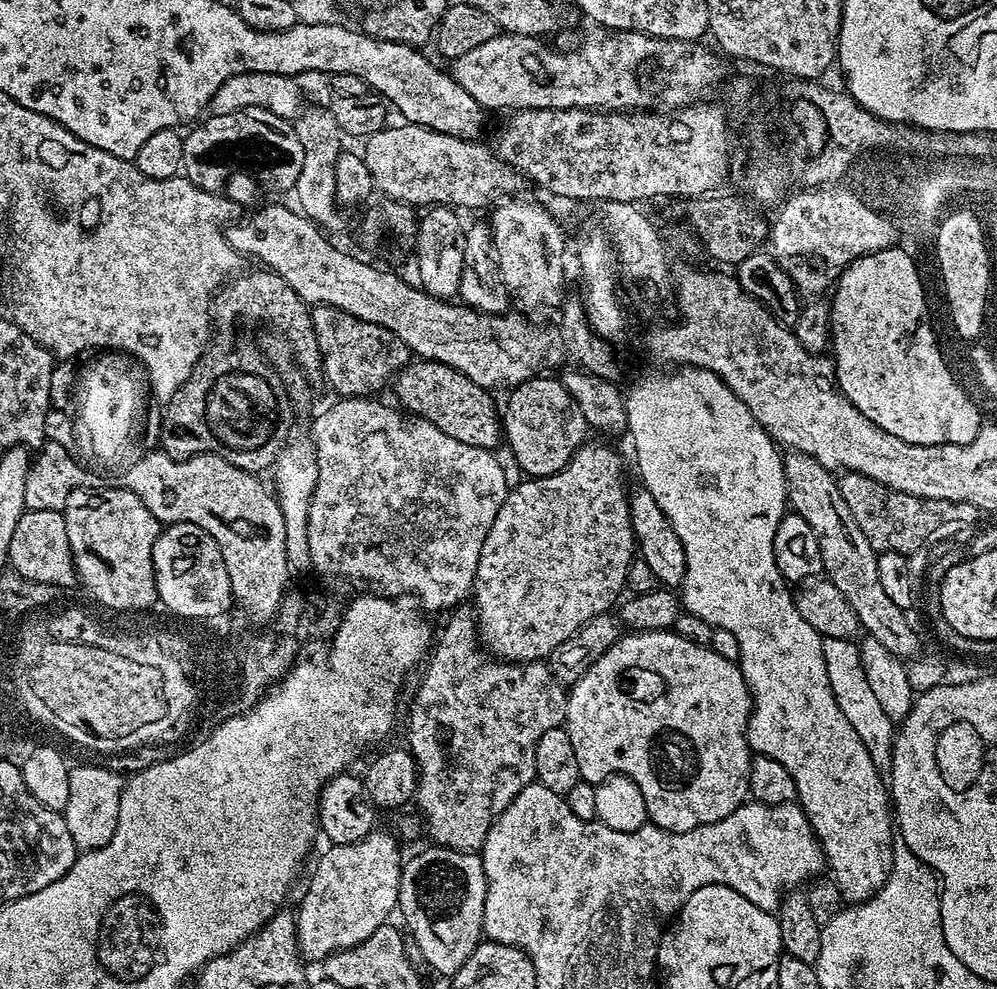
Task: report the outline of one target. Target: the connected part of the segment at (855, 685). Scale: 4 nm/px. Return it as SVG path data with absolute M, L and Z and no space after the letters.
M830 638L824 640L822 654L826 662L826 678L830 678L830 690L834 690L838 710L846 714L846 722L854 726L854 734L858 734L858 738L862 738L862 746L870 750L870 758L876 769L882 774L887 773L892 766L894 722L882 711L874 690L870 690L870 681L867 680L866 670L862 666L859 647L850 640Z

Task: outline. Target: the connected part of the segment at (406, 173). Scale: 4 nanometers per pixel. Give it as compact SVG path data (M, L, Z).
M407 122L400 123L400 126L386 126L382 131L376 131L372 136L365 139L365 148L362 148L362 155L364 161L367 164L367 169L370 170L373 185L380 191L380 189L388 195L391 201L397 203L410 204L414 208L426 208L429 206L439 206L439 207L454 207L459 208L462 206L464 208L484 208L486 206L493 207L494 205L503 203L505 200L517 197L521 195L521 192L526 185L526 178L521 175L516 169L509 166L501 157L492 149L492 151L484 146L483 143L473 140L458 139L454 135L442 134L440 131L432 131L429 128L422 127L420 124L410 124Z

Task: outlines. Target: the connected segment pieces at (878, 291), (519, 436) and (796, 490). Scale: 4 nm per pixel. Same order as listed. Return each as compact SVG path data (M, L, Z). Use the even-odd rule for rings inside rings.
M883 248L880 252L872 252L868 256L858 258L840 273L830 296L832 305L830 356L834 361L834 379L840 391L851 404L858 406L858 410L862 410L862 414L866 414L879 428L886 430L886 434L894 434L894 438L902 438L902 442L910 442L911 444L968 444L980 432L976 428L976 419L970 414L970 405L967 402L962 402L962 397L955 393L952 380L947 380L944 373L944 364L936 364L936 360L928 360L928 332L924 332L926 324L920 324L918 284L912 284L912 274L919 272L913 271L912 266L906 266L905 260L898 258L897 252L893 252L891 248Z
M540 374L527 380L525 384L517 384L511 389L512 397L508 400L508 416L506 412L506 444L512 447L512 456L516 459L518 467L524 471L528 478L538 476L553 476L567 468L572 461L572 455L585 443L587 432L590 432L588 419L584 417L584 411L580 409L570 398L563 379L551 380L548 374Z
M792 452L784 456L784 473L786 474L786 490L791 511L806 518L818 538L818 546L822 550L822 562L827 579L831 580L838 590L854 606L854 614L858 614L860 627L874 642L878 642L892 656L909 658L920 648L920 640L914 629L908 625L909 613L903 608L894 606L886 590L882 590L882 582L878 578L878 555L870 546L866 534L862 534L858 522L850 514L840 493L837 477L822 466L817 459L801 452Z

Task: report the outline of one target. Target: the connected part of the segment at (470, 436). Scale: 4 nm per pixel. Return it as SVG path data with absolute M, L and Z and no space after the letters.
M435 360L412 362L396 376L395 386L401 404L399 407L413 417L423 418L438 426L442 434L450 434L450 438L458 438L458 442L466 442L466 446L489 450L499 449L499 444L502 444L502 416L496 413L493 393L466 378L458 369Z

